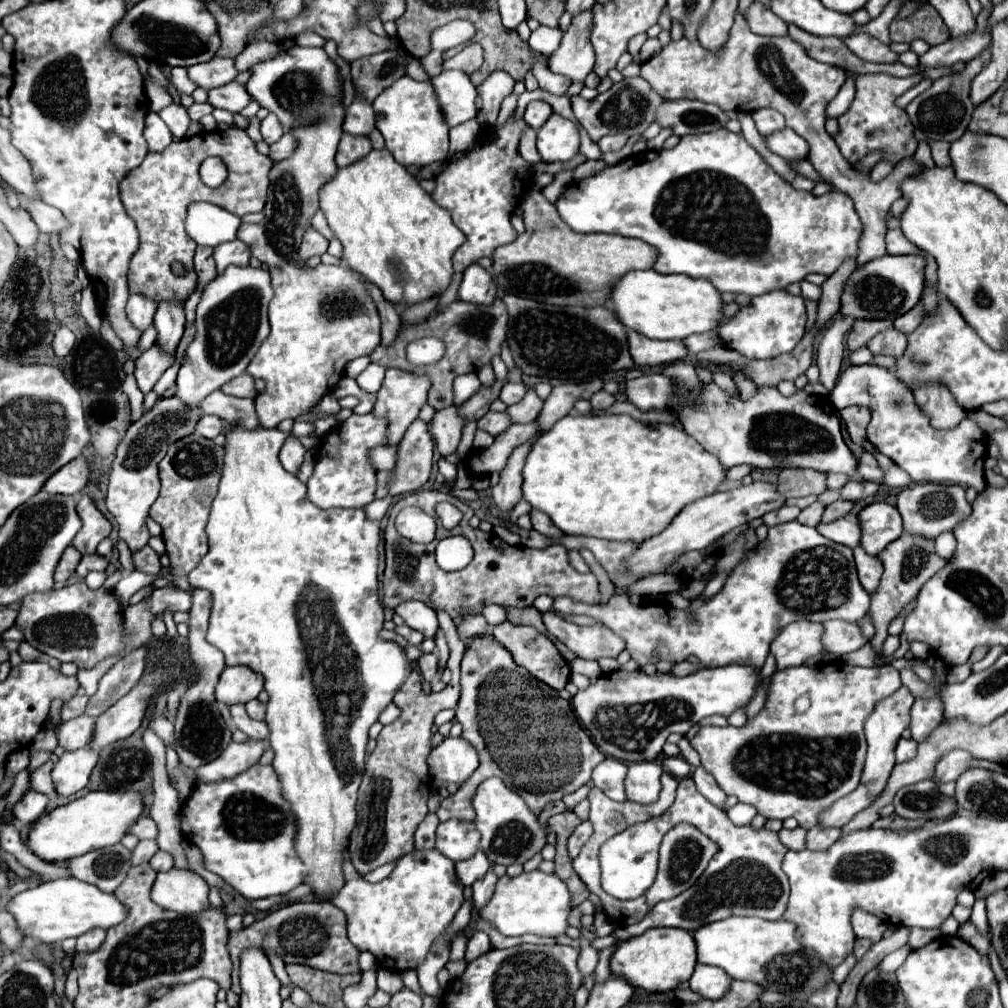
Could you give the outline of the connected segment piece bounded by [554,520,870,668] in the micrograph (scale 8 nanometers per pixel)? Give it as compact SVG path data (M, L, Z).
M796 520L778 524L768 530L768 538L760 542L754 550L746 554L746 558L730 572L724 588L714 594L712 598L698 596L690 600L690 606L686 610L668 608L668 620L664 620L662 610L650 610L650 604L634 606L626 596L612 596L606 606L602 604L582 604L574 602L572 598L556 598L554 610L564 614L586 614L590 618L600 620L606 624L614 634L618 634L626 642L626 650L630 652L632 660L638 662L642 668L648 662L684 662L688 656L696 656L704 666L718 668L726 664L752 664L762 666L772 640L780 634L780 630L792 622L798 620L810 620L810 622L826 622L832 618L858 622L866 616L870 608L870 594L862 590L862 584L858 582L854 556L848 546L830 542L822 534L818 534L816 528L804 526Z

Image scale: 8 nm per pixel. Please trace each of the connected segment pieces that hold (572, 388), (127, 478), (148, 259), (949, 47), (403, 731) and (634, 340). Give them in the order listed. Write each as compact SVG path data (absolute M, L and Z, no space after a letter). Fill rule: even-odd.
M594 378L588 382L580 382L580 384L560 384L554 386L552 394L544 400L544 408L538 416L538 426L540 432L546 432L548 428L552 428L554 422L558 422L562 416L566 416L572 408L574 402L580 398L590 398L590 394L602 390L602 380Z
M166 398L162 402L156 402L150 412L146 412L138 422L134 422L118 446L118 456L112 464L106 506L120 526L120 538L128 542L132 552L140 550L150 540L146 518L150 514L150 506L156 502L160 492L158 462L166 456L166 450L172 442L194 432L198 418L200 408L188 408L178 398Z
M240 128L198 134L180 142L172 142L162 152L148 152L144 162L138 168L134 168L134 172L130 172L120 184L122 204L140 232L140 248L132 256L128 270L130 292L140 292L156 302L170 298L188 300L188 296L196 288L196 274L192 268L196 242L188 238L184 230L186 206L190 202L206 200L238 216L262 212L266 202L270 168L270 158L260 154L250 136ZM208 156L220 156L228 166L228 178L220 188L204 186L198 176L198 168L202 160L206 160ZM174 262L180 262L184 266L184 276L176 276L172 272Z
M982 8L982 12L976 16L974 34L966 34L966 38L950 38L944 44L932 46L924 56L920 56L920 64L922 66L954 66L960 60L968 62L976 58L992 42L992 36L986 32L990 14L992 14L992 8Z
M436 612L440 620L440 630L450 642L450 670L452 682L436 694L424 694L420 686L420 674L412 670L408 680L394 696L394 704L402 708L402 716L382 728L374 752L366 760L366 772L358 792L358 824L350 834L348 854L360 876L376 870L382 864L394 862L402 854L414 850L414 832L418 824L428 814L428 796L430 796L430 774L426 758L430 754L430 738L434 716L444 708L456 708L460 696L460 662L466 650L466 644L460 640L452 618L446 612Z
M628 330L628 344L636 366L662 366L688 358L688 350L682 342L650 340L634 330Z

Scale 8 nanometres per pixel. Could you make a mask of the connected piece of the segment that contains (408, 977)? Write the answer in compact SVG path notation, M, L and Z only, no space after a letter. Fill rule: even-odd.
M400 972L400 978L404 980L404 984L406 984L406 988L408 990L412 990L412 992L416 992L416 994L420 994L420 996L424 996L424 992L422 992L422 988L420 988L420 982L418 982L418 976L416 976L416 972Z

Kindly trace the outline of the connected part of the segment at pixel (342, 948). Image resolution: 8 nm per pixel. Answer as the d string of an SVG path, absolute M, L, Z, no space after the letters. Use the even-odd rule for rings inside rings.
M300 900L292 904L280 906L280 910L270 912L266 918L254 922L252 926L232 932L228 936L226 948L232 960L232 992L240 994L240 982L238 982L238 966L240 966L240 952L246 946L258 946L262 950L274 950L284 962L292 964L306 964L324 972L334 974L350 974L360 972L358 966L358 948L348 940L346 936L346 918L340 908L336 908L332 902L320 902L320 900Z

